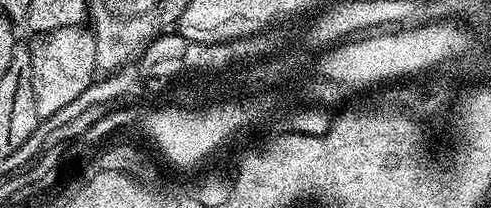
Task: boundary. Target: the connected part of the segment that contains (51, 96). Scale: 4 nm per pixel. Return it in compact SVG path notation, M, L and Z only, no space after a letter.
M84 25L55 28L46 34L37 34L28 47L30 55L29 80L31 106L38 119L44 120L64 108L95 81L98 73L92 29Z

